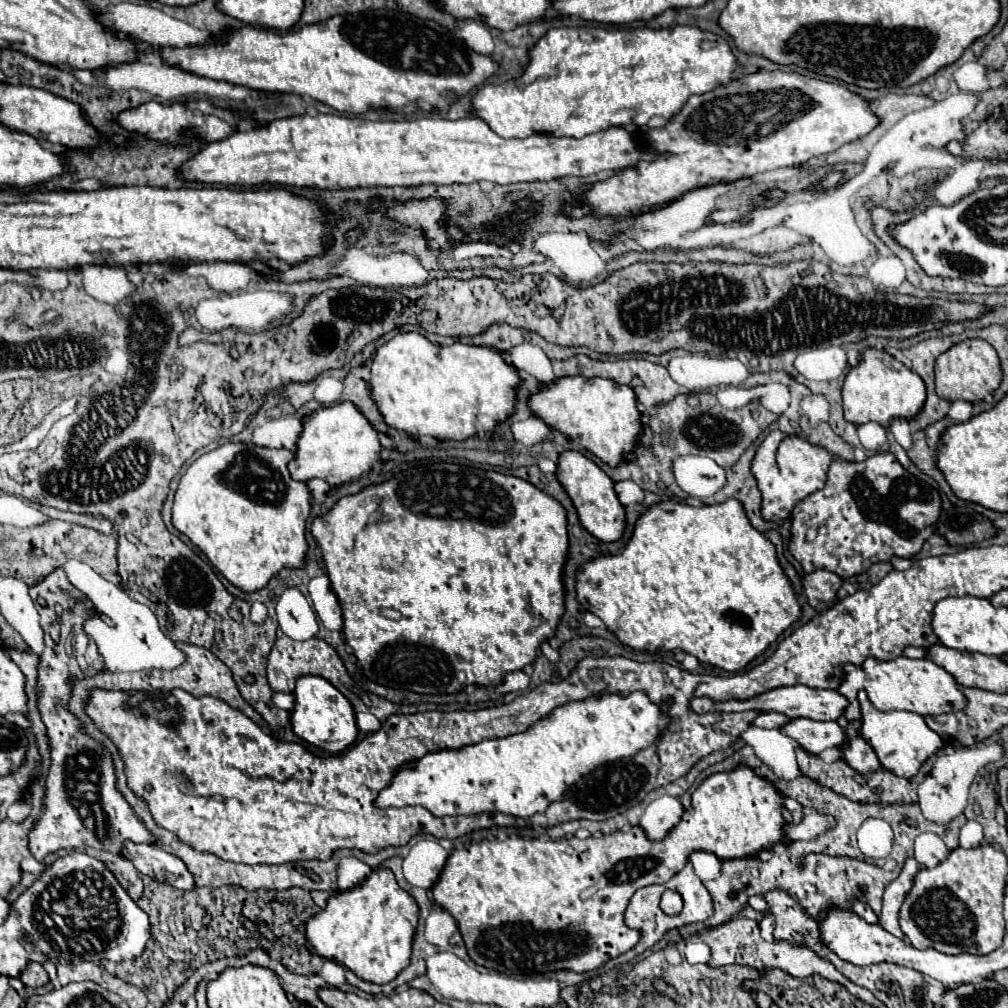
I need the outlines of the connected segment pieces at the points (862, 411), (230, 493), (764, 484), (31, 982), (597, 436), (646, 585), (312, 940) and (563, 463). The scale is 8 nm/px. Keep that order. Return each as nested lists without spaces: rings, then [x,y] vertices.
[[[865,348],[861,360],[853,366],[843,384],[843,410],[845,418],[853,424],[877,422],[889,426],[893,418],[913,418],[925,402],[925,384],[919,374],[909,370],[903,362],[889,356],[885,350]]]
[[[227,442],[213,452],[197,458],[179,480],[173,500],[173,526],[185,534],[209,562],[243,592],[261,590],[281,568],[301,568],[307,552],[305,520],[309,516],[309,488],[305,482],[291,480],[287,462],[293,450],[271,450],[243,442]]]
[[[781,430],[769,432],[767,438],[759,444],[757,454],[751,462],[751,474],[755,476],[757,488],[761,492],[761,516],[767,522],[783,524],[791,514],[791,508],[799,500],[825,486],[831,460],[833,456],[823,450],[823,446],[815,446],[799,436],[789,436]]]
[[[29,962],[27,970],[23,970],[23,974],[19,976],[19,980],[25,986],[37,988],[37,986],[43,986],[45,982],[49,982],[49,976],[47,976],[47,972],[43,970],[43,966],[39,962]]]
[[[555,378],[553,382],[543,384],[537,394],[531,394],[527,398],[527,406],[549,428],[559,430],[567,438],[579,436],[579,444],[609,466],[617,466],[619,462],[623,462],[623,454],[635,448],[637,436],[641,434],[641,414],[637,410],[635,392],[629,386],[621,386],[605,378]]]
[[[733,498],[727,500],[727,502],[721,502],[721,504],[713,504],[713,506],[705,504],[701,508],[695,508],[695,506],[689,506],[689,504],[681,504],[681,502],[675,502],[675,500],[667,500],[667,502],[659,502],[659,504],[649,506],[637,518],[633,534],[631,534],[627,546],[619,554],[599,556],[599,558],[593,558],[591,562],[585,562],[583,566],[577,568],[575,588],[577,588],[577,602],[585,610],[597,614],[605,622],[605,626],[619,638],[621,644],[627,644],[633,650],[645,650],[645,652],[679,648],[683,652],[693,654],[699,662],[705,662],[705,664],[711,664],[711,666],[717,666],[717,668],[723,668],[723,670],[729,670],[729,672],[737,672],[737,670],[745,668],[773,640],[777,640],[777,636],[785,628],[789,628],[801,616],[801,608],[799,608],[799,602],[797,602],[797,598],[795,598],[795,594],[793,594],[793,590],[789,586],[789,578],[785,576],[785,572],[781,570],[781,566],[777,562],[775,546],[761,532],[757,532],[749,524],[743,506],[737,500],[733,500]]]
[[[375,868],[355,890],[333,894],[327,906],[309,918],[305,936],[313,954],[349,968],[365,982],[387,984],[409,964],[415,928],[415,900],[397,886],[391,870]]]
[[[565,450],[559,454],[555,476],[559,478],[561,486],[567,490],[567,494],[577,510],[579,522],[583,524],[583,528],[589,534],[593,534],[601,542],[615,542],[621,538],[621,534],[625,530],[625,508],[617,500],[617,494],[613,490],[613,480],[593,460],[585,458],[579,452]]]

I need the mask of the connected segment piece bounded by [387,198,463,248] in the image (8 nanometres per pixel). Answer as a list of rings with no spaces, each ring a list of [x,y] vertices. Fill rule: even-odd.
[[[409,200],[405,204],[389,204],[389,218],[395,218],[403,224],[427,230],[433,248],[447,246],[447,236],[453,236],[453,242],[463,240],[463,234],[457,228],[441,228],[439,222],[445,218],[445,206],[441,200]]]

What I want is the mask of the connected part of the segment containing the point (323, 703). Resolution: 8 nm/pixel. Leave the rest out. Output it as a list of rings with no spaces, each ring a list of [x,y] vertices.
[[[301,676],[295,686],[295,708],[291,712],[291,726],[293,732],[309,742],[311,746],[321,748],[323,752],[337,754],[343,752],[347,746],[351,746],[357,740],[357,724],[355,724],[355,712],[349,704],[349,700],[331,686],[321,676]]]

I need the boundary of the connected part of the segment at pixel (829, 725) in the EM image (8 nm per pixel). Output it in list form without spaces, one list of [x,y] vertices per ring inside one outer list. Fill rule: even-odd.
[[[793,718],[779,732],[809,754],[821,754],[825,748],[845,742],[845,732],[837,722],[817,722],[811,718]]]

